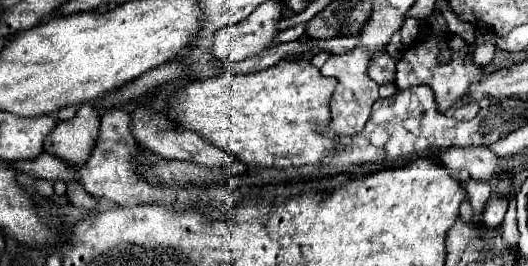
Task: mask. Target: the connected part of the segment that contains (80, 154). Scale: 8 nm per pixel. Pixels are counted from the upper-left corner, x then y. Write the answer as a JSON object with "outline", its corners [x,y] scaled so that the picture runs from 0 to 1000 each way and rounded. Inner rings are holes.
{"outline":[[[157,391],[146,436],[131,459],[112,459],[81,534],[81,564],[116,586],[127,617],[161,617],[169,571],[176,564],[188,496],[188,429],[176,398]]]}

